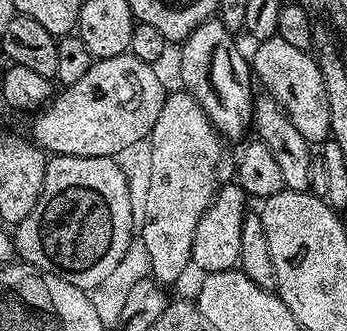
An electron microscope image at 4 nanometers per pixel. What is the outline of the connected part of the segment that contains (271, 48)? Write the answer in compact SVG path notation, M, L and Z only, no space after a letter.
M272 37L266 41L256 42L253 57L251 53L251 69L255 74L256 80L265 84L270 95L274 97L276 104L291 123L295 123L295 131L303 135L311 143L324 143L331 137L331 103L327 103L327 87L323 87L323 75L317 66L312 52L300 49L287 43L287 39L282 37Z

